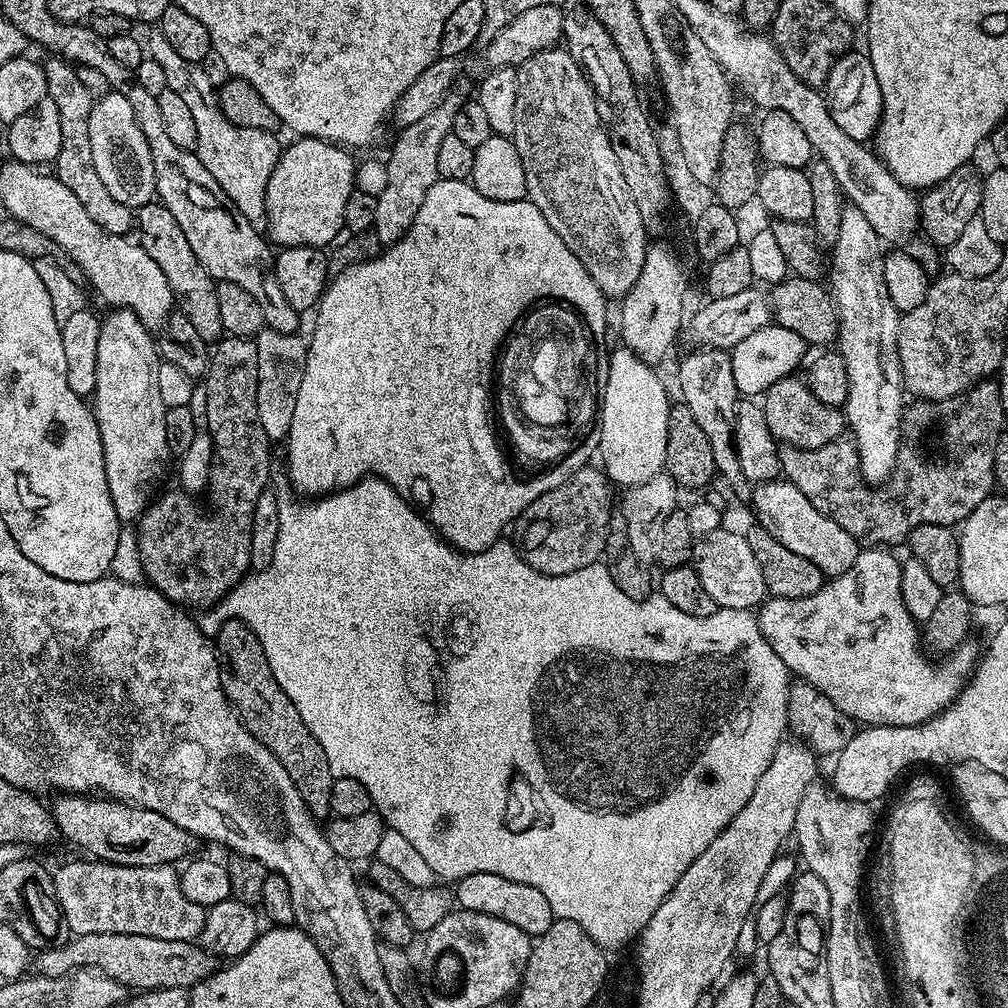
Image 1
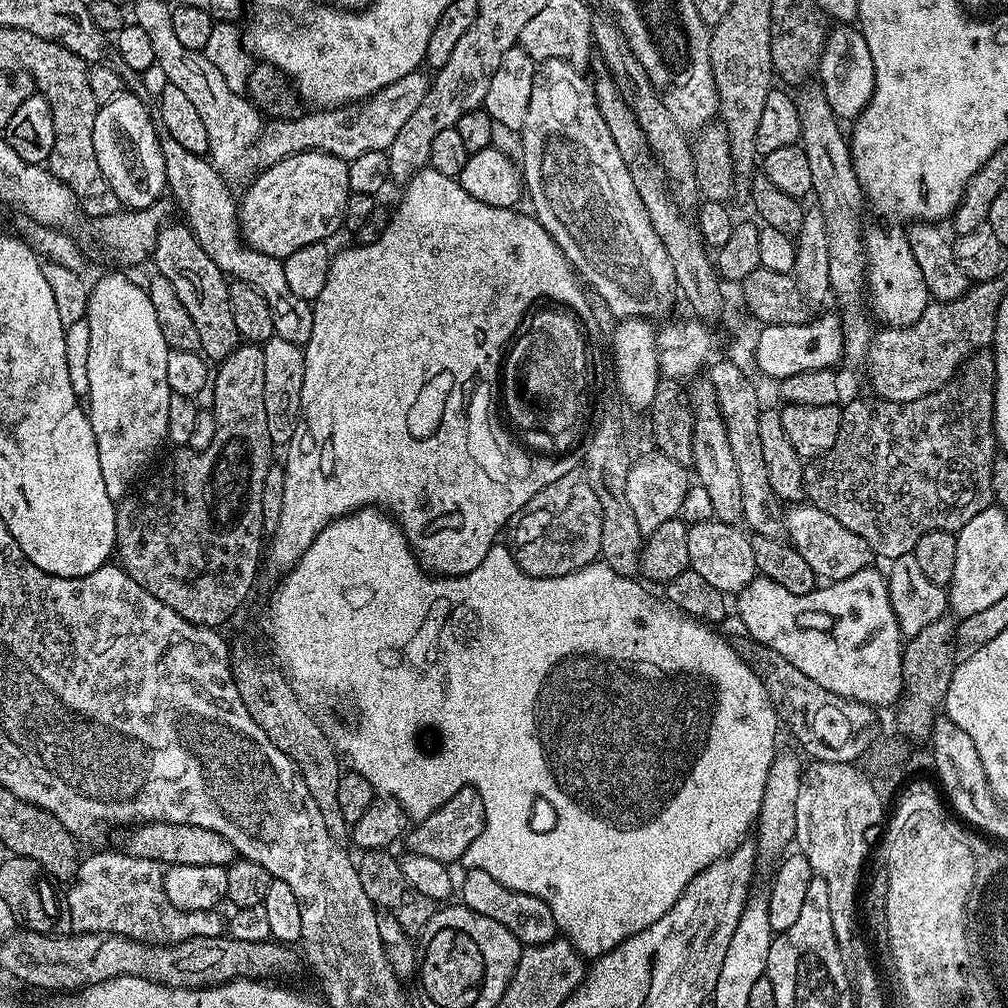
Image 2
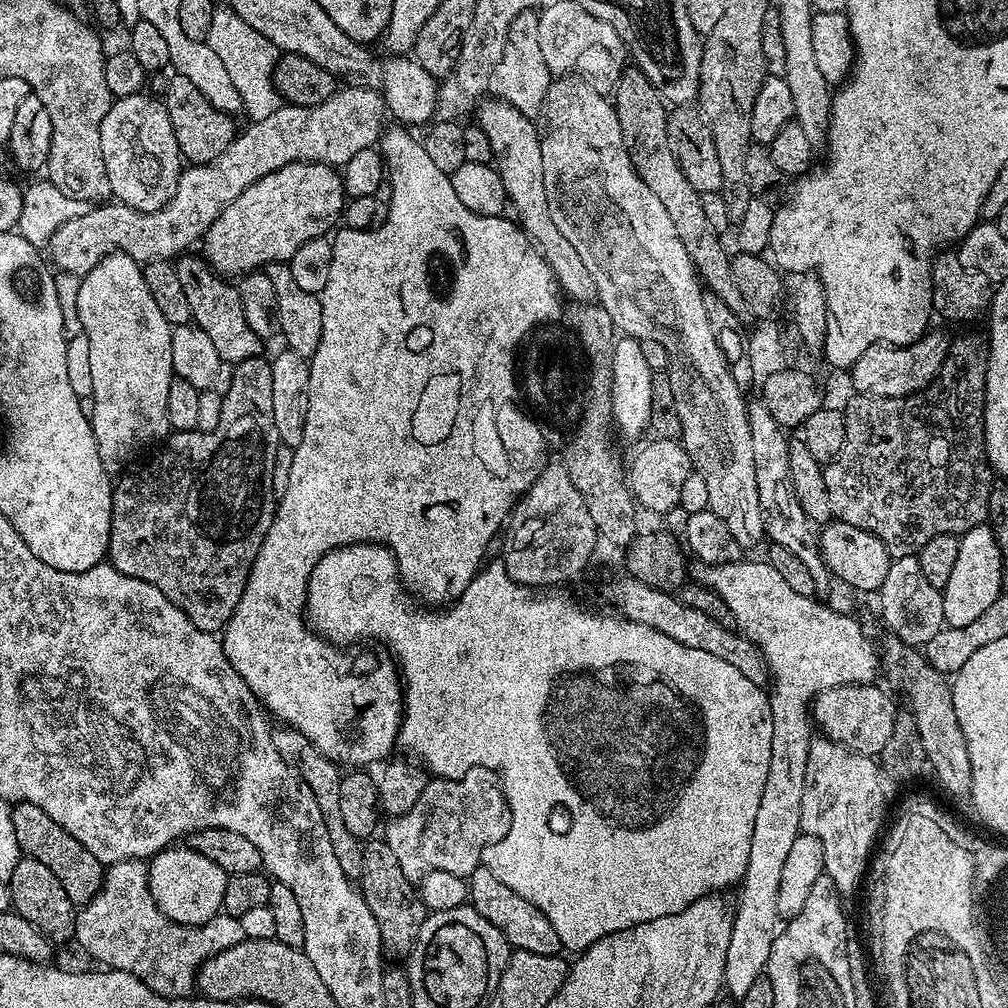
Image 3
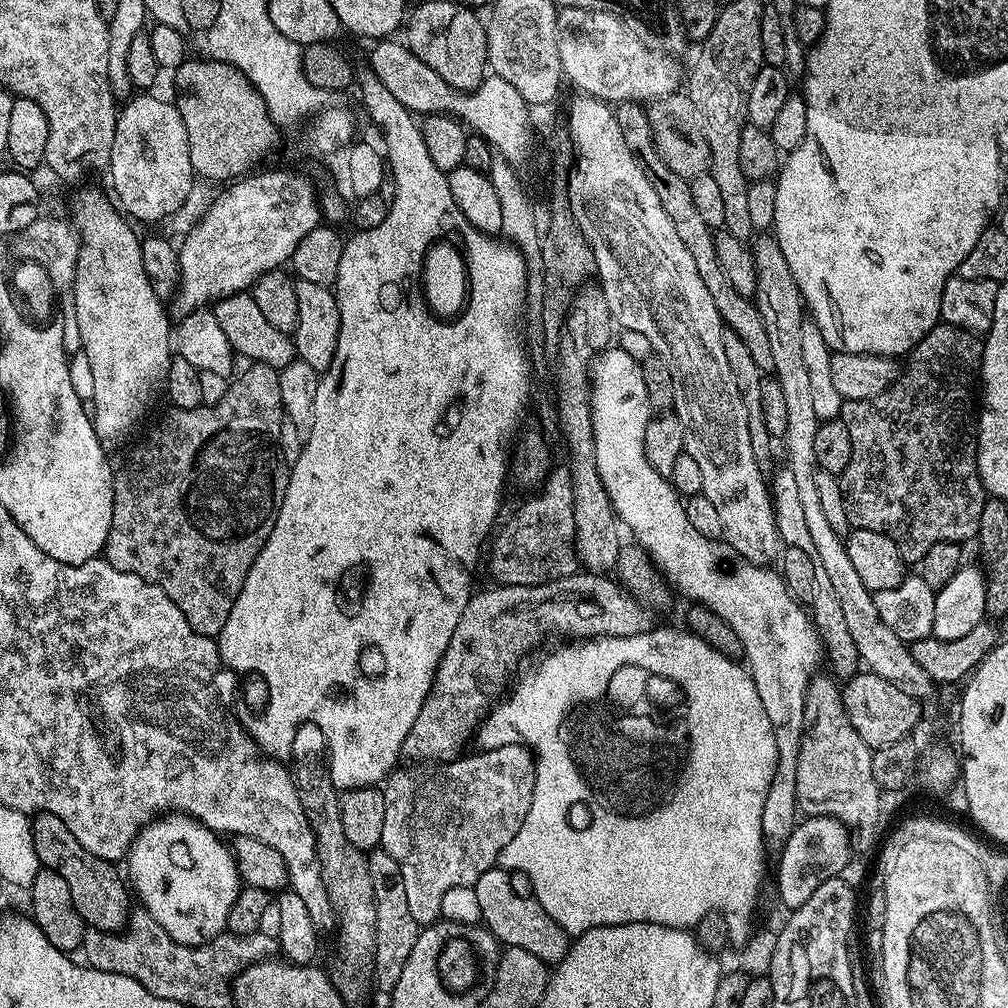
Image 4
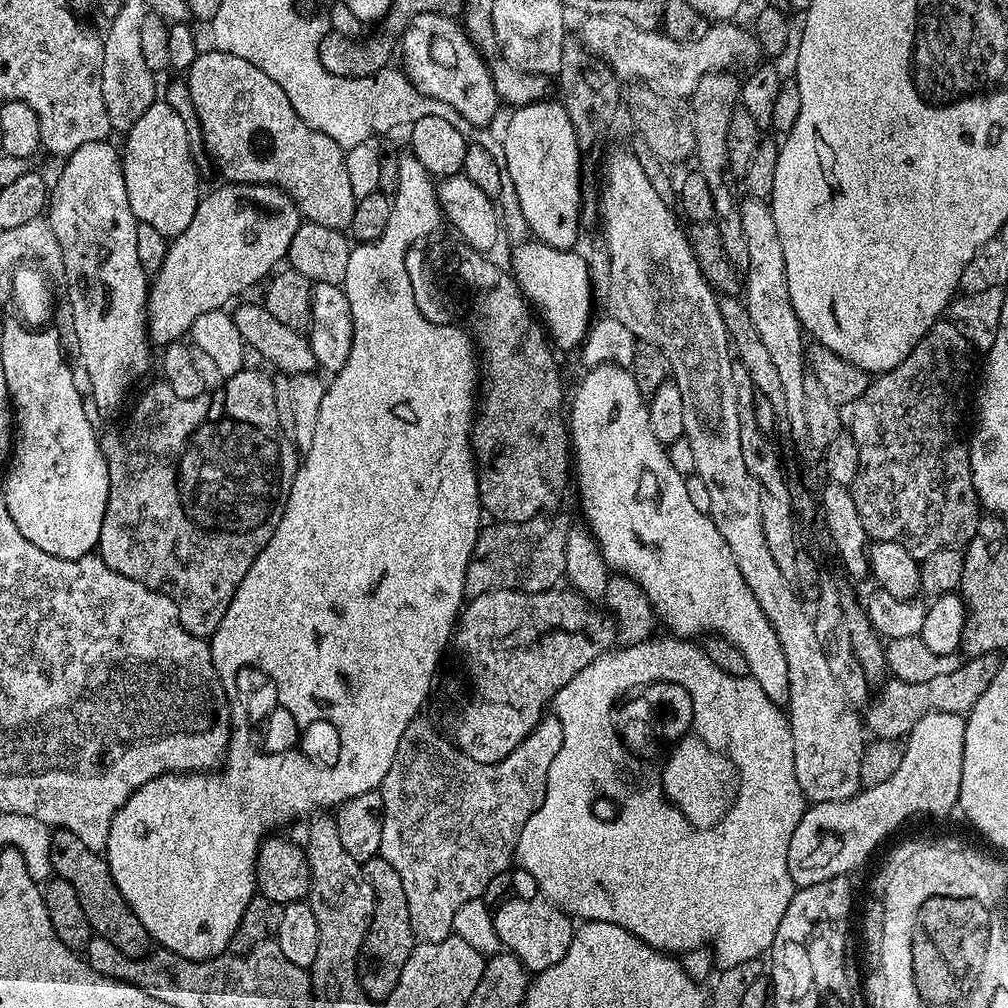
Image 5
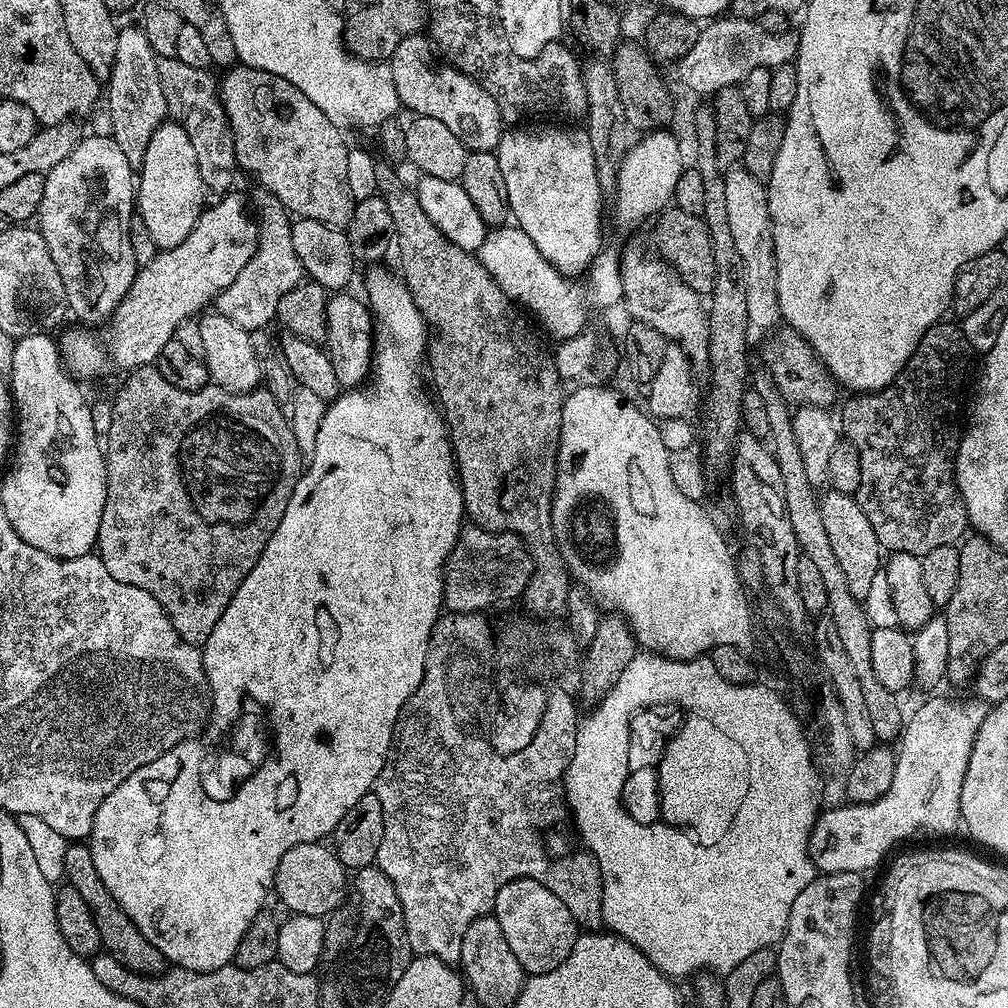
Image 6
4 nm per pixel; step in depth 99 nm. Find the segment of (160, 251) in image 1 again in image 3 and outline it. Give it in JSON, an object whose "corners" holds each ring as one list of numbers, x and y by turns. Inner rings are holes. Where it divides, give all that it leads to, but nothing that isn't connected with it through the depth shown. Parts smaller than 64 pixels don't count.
{"corners":[[184,254,175,261,178,278,182,281,182,290,186,290,186,302,190,302,191,323,197,324,210,337,218,349,221,361,225,365,241,364,246,358,261,355,262,338,250,330,246,314,242,312,242,298,239,287,232,288,227,279,213,270,203,255]]}

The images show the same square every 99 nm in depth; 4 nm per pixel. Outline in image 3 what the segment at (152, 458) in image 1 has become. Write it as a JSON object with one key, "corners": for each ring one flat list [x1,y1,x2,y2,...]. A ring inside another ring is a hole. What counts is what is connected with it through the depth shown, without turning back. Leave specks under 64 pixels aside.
{"corners":[[125,252,108,253,100,259,98,266,94,266,94,270,80,277,77,310,81,330,90,342,90,373,93,383,90,419,94,438,98,442,98,454,108,473,120,474,128,466,124,464,130,463,147,444,169,435,166,394,174,378,170,356,173,325,162,318,162,310,158,310,158,305,150,295,143,267]]}

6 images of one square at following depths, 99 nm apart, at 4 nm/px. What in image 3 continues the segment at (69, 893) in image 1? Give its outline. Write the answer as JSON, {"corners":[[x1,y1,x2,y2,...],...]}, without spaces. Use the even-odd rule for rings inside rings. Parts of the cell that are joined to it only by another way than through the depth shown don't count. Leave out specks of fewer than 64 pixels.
{"corners":[[123,860,107,865,100,892,89,904,77,911,74,940,75,943,80,943,80,948,86,955,93,956,100,963,97,965,113,972,130,974,159,996,184,998,191,993,188,991,196,988,196,973,204,965,204,961,217,956,222,950,230,950,230,946,238,946,245,938,239,916,221,914,205,924,179,924,166,918,166,914,158,910,158,902,154,902,150,894,147,863,143,860]]}

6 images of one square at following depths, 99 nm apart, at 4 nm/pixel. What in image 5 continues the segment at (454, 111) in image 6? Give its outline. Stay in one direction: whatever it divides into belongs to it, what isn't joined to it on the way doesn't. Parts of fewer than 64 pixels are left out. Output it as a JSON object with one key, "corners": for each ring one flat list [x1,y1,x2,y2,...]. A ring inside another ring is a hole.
{"corners":[[418,14,410,22,398,40,398,52,404,55,402,71,409,82,422,94,454,106,466,122,488,126,496,116,496,107,501,107,500,96,494,90,492,72,485,57,472,45,459,19,442,14]]}

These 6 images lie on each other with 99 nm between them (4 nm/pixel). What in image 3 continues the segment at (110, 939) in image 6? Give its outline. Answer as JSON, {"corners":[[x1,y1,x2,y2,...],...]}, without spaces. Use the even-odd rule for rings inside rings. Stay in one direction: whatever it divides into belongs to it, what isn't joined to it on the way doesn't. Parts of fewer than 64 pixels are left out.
{"corners":[[16,802,11,805,11,813,21,853,42,862,42,866,50,869,54,878,62,882,62,890,66,890,72,904,89,904,100,892,106,871,105,865,100,864,98,858,94,858,94,854,90,854,90,850,86,850,86,846,78,842,78,838,62,830,62,826,58,826,58,822,54,822,54,818,46,814,46,810,38,810,38,806,30,802]]}

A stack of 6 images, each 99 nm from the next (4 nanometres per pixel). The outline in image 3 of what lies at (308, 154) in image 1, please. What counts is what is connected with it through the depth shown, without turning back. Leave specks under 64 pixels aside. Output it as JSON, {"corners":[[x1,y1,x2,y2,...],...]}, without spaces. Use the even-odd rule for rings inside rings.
{"corners":[[302,162,282,166,282,170,274,170,274,174,258,178,254,186,242,190,242,194,238,194,238,198,234,198,234,202,230,202,230,206,226,206,222,214,218,214,218,218,202,237,202,255,213,270,225,278,240,278,267,265,285,263,291,260,294,250,298,250,302,242,310,242,310,238,328,236,341,223,345,203,343,178,333,165]]}

